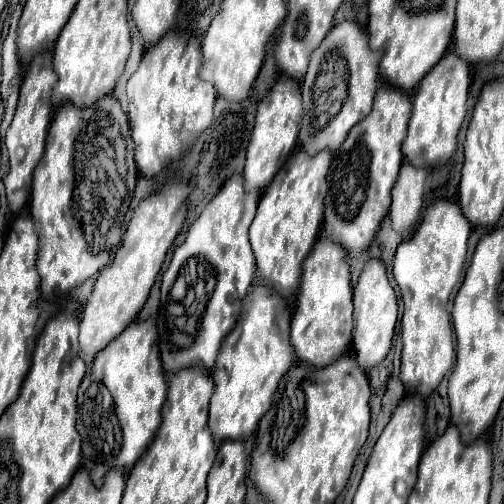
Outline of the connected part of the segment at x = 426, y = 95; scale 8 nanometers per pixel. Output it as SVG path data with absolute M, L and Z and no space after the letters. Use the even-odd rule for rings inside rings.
M447 52L443 60L439 60L439 64L421 80L417 94L413 96L413 112L407 138L403 140L403 154L409 164L435 166L447 162L455 154L457 134L467 114L469 82L469 64L459 60L455 52Z

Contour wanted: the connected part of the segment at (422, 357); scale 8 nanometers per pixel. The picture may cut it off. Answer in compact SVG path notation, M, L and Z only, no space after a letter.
M439 200L425 210L423 222L409 240L399 244L393 260L393 276L399 284L405 306L401 322L403 354L399 378L407 392L415 392L423 398L437 390L445 374L455 364L453 330L447 304L455 284L461 278L469 232L471 226L459 204L453 200Z

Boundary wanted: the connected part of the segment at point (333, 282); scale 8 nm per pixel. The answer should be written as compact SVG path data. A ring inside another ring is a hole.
M319 238L303 262L297 308L291 320L291 344L301 362L321 370L341 358L351 342L353 330L353 286L345 252L333 240Z

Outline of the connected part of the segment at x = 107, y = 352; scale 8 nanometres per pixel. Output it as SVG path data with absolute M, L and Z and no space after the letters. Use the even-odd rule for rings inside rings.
M153 320L133 322L95 356L93 368L79 386L77 432L83 442L83 466L99 486L109 470L129 470L135 466L161 424L167 382L155 338L157 330Z

